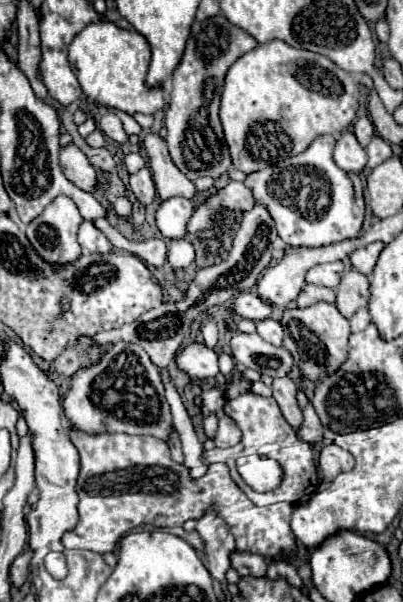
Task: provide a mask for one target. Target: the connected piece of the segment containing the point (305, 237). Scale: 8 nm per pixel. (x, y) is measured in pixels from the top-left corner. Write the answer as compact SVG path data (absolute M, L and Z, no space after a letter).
M317 136L303 154L287 158L261 172L253 172L245 180L253 190L255 200L269 206L277 232L289 246L321 248L357 238L361 230L365 214L363 184L359 174L345 172L335 164L333 146L333 136Z

